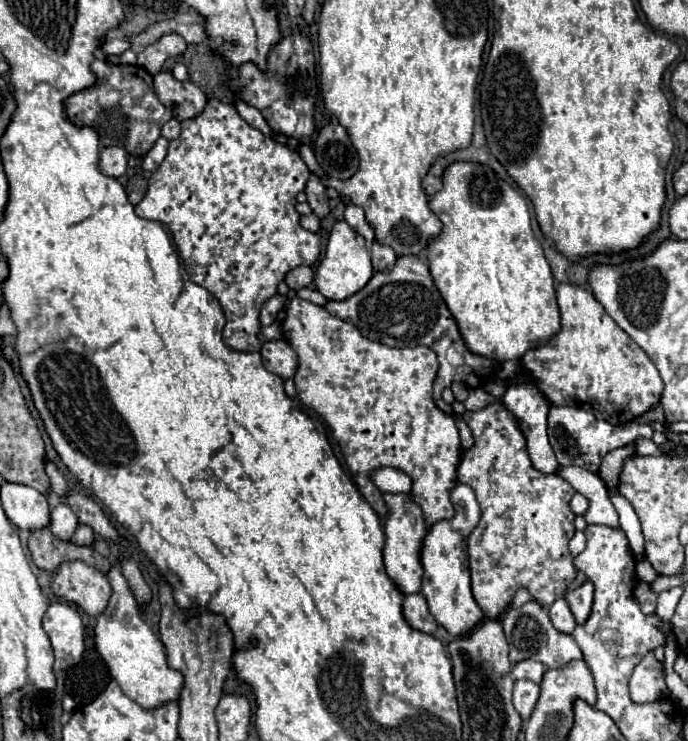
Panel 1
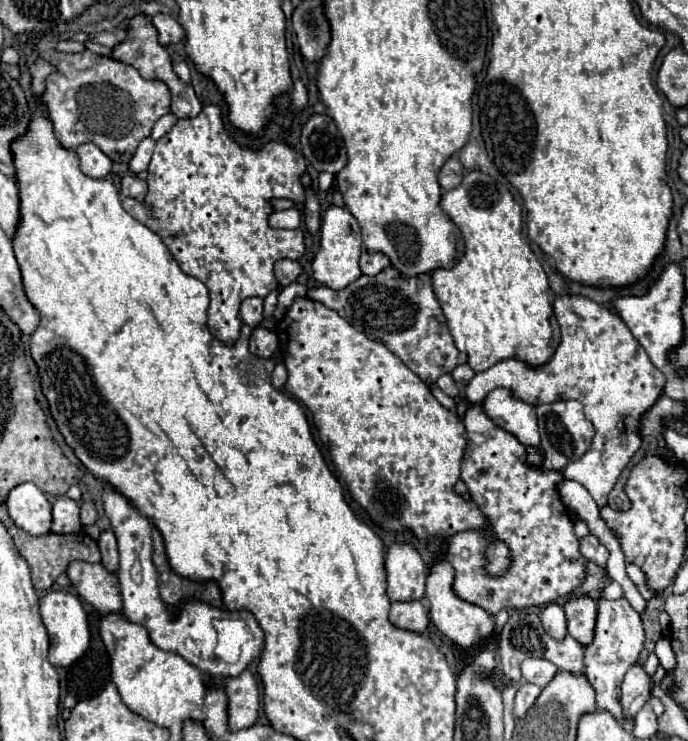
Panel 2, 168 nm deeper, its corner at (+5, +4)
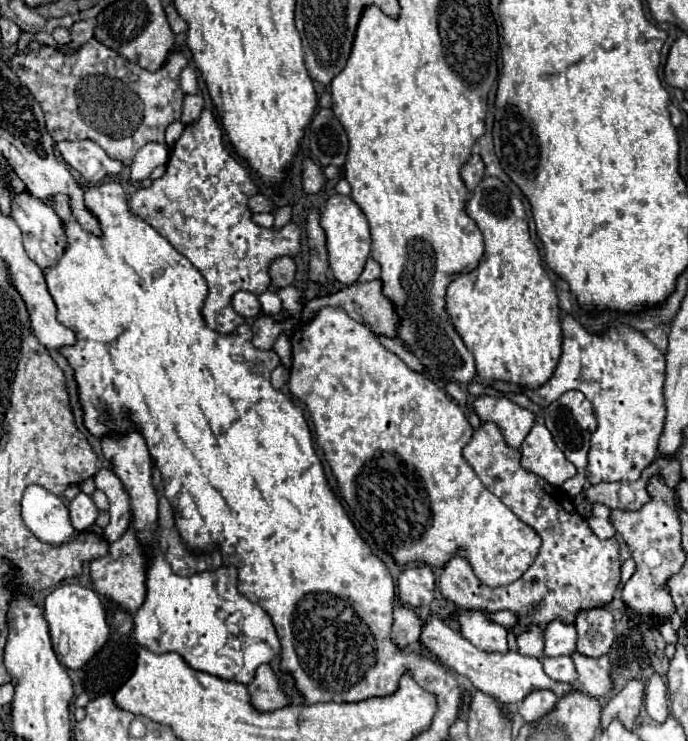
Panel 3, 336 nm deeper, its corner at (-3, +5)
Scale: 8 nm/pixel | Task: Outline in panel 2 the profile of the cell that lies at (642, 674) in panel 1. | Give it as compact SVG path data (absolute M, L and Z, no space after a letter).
M634 665L628 669L622 681L620 705L622 705L624 717L632 719L648 699L650 699L650 677L640 665Z

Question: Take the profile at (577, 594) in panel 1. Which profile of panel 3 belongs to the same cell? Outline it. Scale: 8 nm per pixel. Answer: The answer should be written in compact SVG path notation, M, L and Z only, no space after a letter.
M588 608L576 614L578 630L578 652L586 656L602 656L612 650L614 644L614 618L604 608Z

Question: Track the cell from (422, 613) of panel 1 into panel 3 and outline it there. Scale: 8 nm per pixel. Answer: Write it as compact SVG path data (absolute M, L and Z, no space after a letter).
M398 606L394 608L394 628L392 628L392 640L400 646L406 648L414 642L420 640L424 622L418 616L416 610L408 608L408 606Z

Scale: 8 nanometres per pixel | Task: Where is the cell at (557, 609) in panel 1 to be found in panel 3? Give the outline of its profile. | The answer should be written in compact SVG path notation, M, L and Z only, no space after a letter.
M552 620L544 628L546 638L546 656L562 656L572 654L576 650L576 628L574 624L566 624L562 620Z

